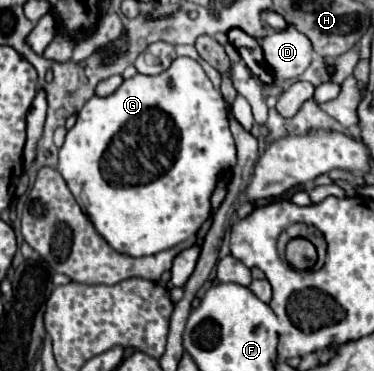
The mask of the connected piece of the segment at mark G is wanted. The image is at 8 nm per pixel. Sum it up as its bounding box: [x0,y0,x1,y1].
[58,58,236,258]

